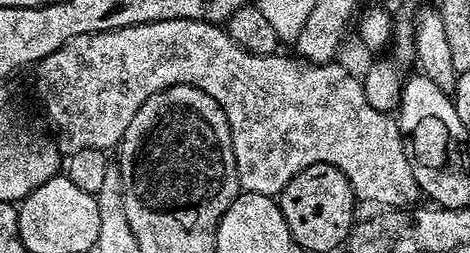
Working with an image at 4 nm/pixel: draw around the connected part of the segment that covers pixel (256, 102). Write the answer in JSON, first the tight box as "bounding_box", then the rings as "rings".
{"bounding_box":[34,19,421,206],"rings":[[[204,19],[155,20],[151,24],[134,24],[128,28],[114,28],[111,32],[77,34],[77,38],[65,42],[65,46],[53,50],[53,54],[49,54],[39,61],[34,69],[34,72],[36,71],[35,88],[39,91],[39,100],[43,103],[43,108],[47,111],[47,116],[51,119],[52,126],[55,127],[53,136],[59,145],[60,153],[63,154],[70,154],[86,148],[114,149],[119,141],[123,139],[129,122],[133,122],[133,114],[137,114],[137,110],[141,110],[141,106],[150,96],[166,88],[184,84],[185,86],[193,86],[197,90],[205,90],[205,94],[209,94],[209,98],[213,98],[217,102],[217,106],[221,106],[221,110],[229,122],[229,134],[233,138],[233,154],[235,155],[235,165],[237,166],[237,178],[242,191],[278,197],[285,185],[298,172],[305,170],[305,166],[328,164],[329,166],[337,166],[337,170],[341,170],[345,174],[345,178],[349,178],[349,186],[355,191],[356,201],[372,200],[375,204],[387,204],[383,206],[399,206],[402,205],[399,203],[402,202],[403,196],[407,200],[420,199],[421,193],[417,182],[413,178],[407,155],[403,149],[403,138],[399,134],[399,125],[396,117],[369,106],[369,102],[365,98],[362,79],[358,75],[355,77],[349,69],[342,68],[339,62],[306,64],[300,62],[294,55],[291,56],[253,54],[249,50],[242,48],[237,42],[233,42],[233,38],[227,33],[226,27],[218,24],[208,24]]]}

